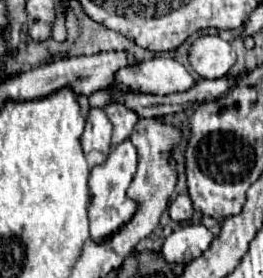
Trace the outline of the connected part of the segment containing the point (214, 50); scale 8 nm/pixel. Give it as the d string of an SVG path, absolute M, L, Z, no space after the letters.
M219 35L197 37L189 49L189 63L199 77L219 79L235 63L235 51Z

